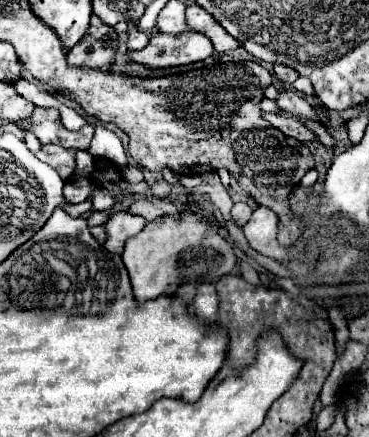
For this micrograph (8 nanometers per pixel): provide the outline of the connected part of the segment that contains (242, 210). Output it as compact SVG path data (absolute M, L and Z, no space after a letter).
M237 202L237 204L233 204L233 208L231 208L231 218L233 218L233 222L235 222L237 226L247 224L249 218L251 218L251 214L253 214L253 210L251 210L251 206L245 204L245 202Z

